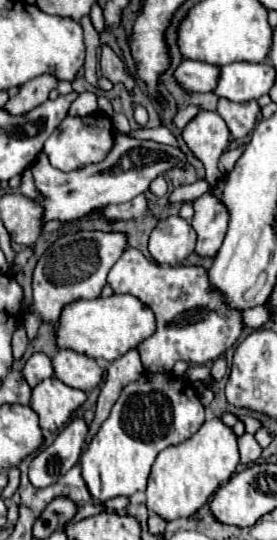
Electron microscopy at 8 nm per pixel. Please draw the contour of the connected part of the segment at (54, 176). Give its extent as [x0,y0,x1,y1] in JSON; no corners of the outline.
[32,135,186,221]

